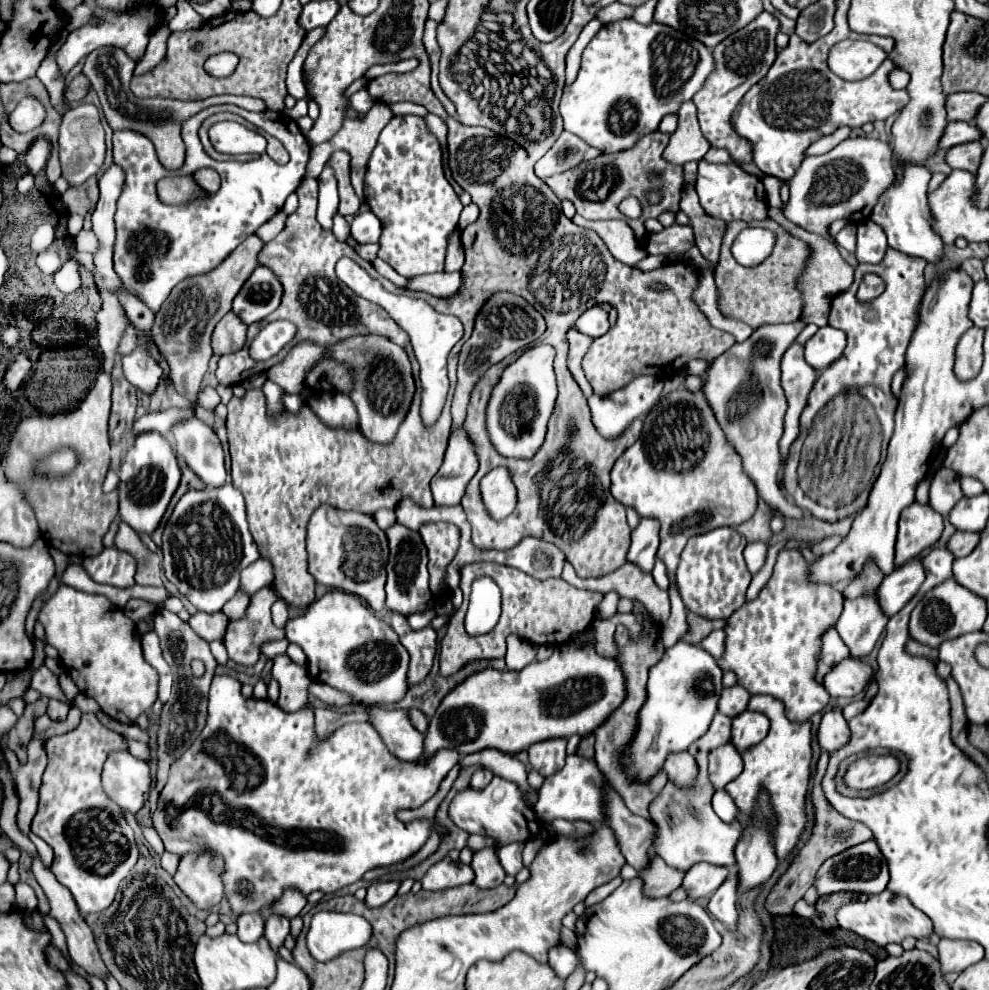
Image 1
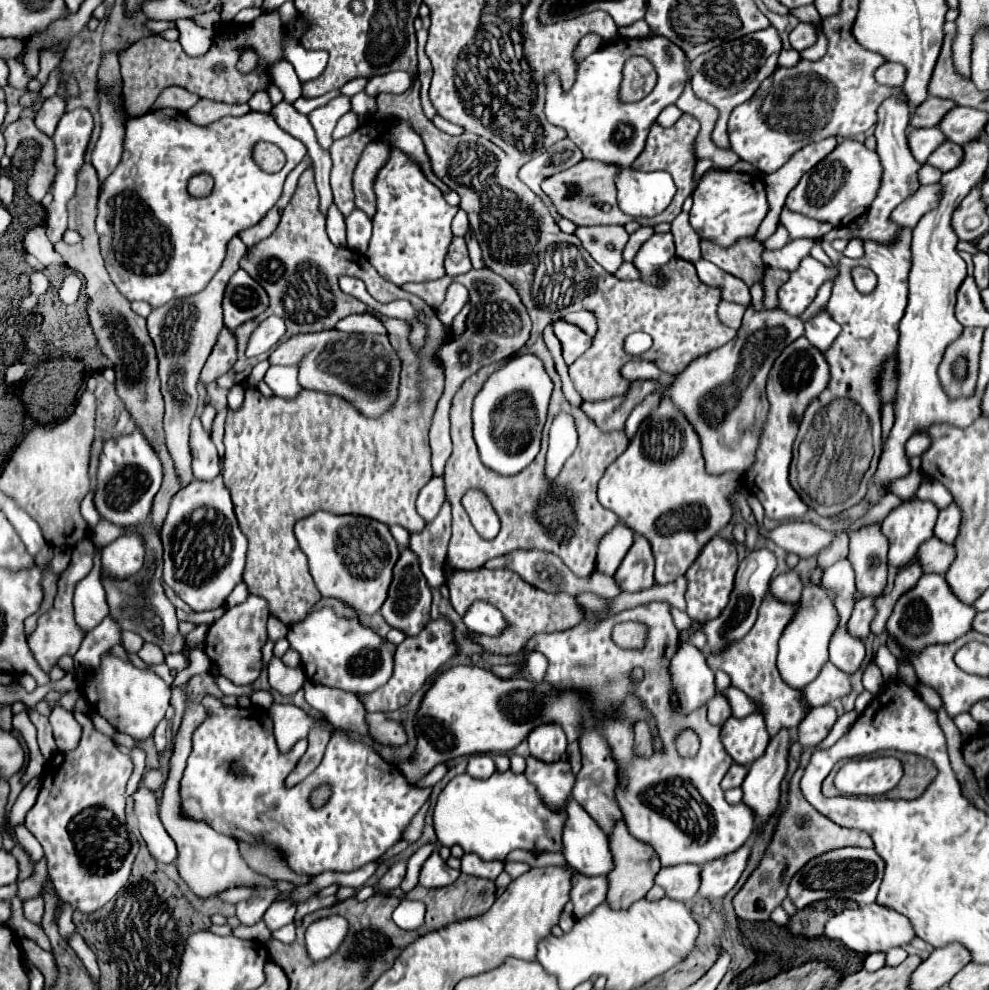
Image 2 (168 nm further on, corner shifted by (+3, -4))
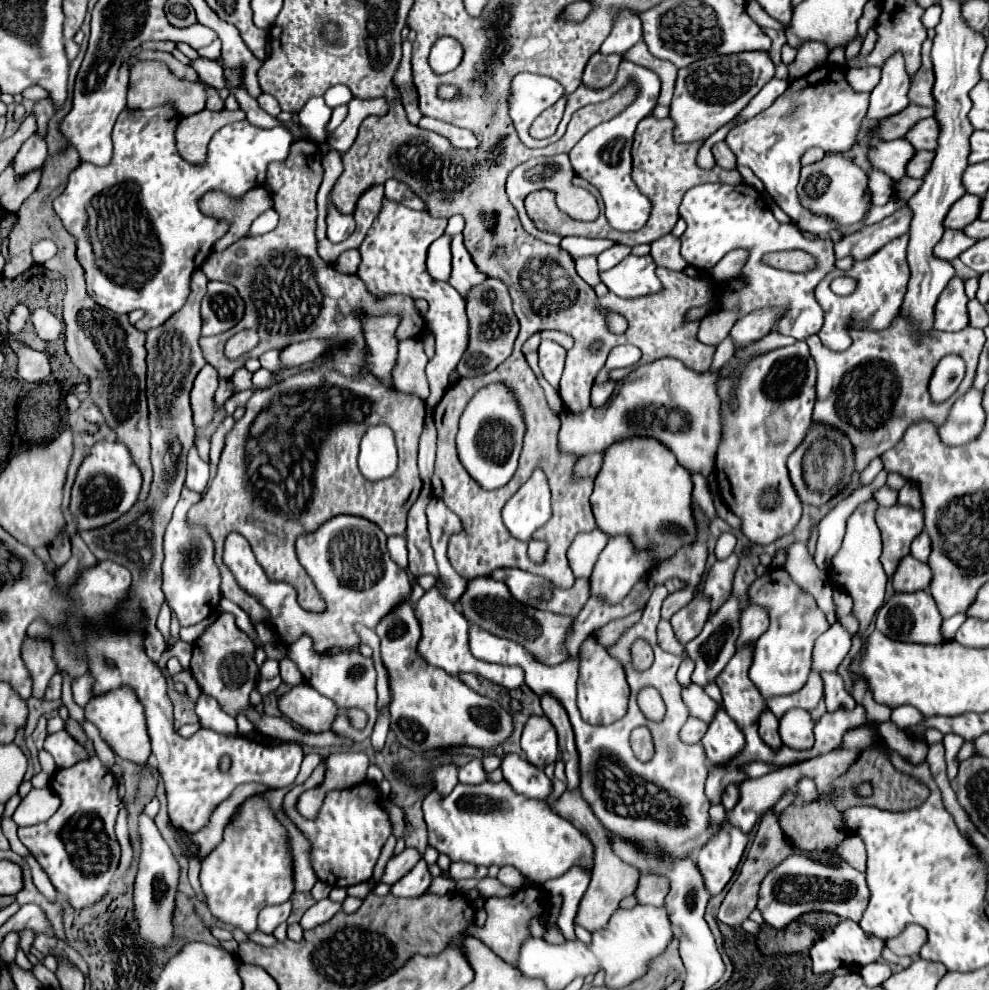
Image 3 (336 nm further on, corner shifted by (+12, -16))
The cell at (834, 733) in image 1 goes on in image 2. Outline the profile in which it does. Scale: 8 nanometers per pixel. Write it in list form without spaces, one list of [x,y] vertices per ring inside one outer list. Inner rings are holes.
[[[830,704],[808,708],[806,718],[802,718],[798,724],[798,742],[804,748],[816,746],[818,742],[822,742],[828,736],[836,718],[838,718],[836,710]]]

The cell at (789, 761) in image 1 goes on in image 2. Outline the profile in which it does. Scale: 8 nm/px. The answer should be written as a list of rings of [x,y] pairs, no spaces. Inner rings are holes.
[[[728,686],[726,690],[716,690],[716,694],[724,696],[724,698],[728,700],[728,704],[730,704],[730,708],[732,708],[732,714],[734,714],[736,718],[744,718],[744,716],[748,716],[748,714],[758,712],[758,706],[754,706],[754,702],[748,700],[748,696],[746,696],[742,690],[734,688],[734,686]]]

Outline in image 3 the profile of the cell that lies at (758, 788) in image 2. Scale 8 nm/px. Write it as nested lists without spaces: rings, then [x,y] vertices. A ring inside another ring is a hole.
[[[769,710],[763,712],[763,714],[761,714],[761,720],[759,720],[759,736],[761,736],[761,740],[763,740],[769,748],[773,748],[773,750],[783,748],[777,728],[779,728],[779,720],[777,720]]]

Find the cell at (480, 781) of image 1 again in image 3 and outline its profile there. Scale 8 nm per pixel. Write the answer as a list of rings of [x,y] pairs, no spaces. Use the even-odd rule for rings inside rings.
[[[479,760],[467,762],[463,768],[459,768],[459,782],[461,784],[481,784],[487,780],[487,774]]]

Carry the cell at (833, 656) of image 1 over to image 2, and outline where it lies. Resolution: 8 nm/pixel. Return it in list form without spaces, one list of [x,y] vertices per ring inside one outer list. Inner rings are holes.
[[[806,584],[798,600],[798,608],[790,618],[790,624],[786,624],[778,642],[776,666],[782,680],[790,684],[790,688],[802,690],[806,684],[810,684],[810,680],[814,680],[814,676],[818,676],[818,672],[822,670],[822,664],[828,662],[828,644],[834,630],[838,628],[838,622],[840,622],[840,616],[834,608],[834,602],[828,598],[828,594],[822,588]]]

